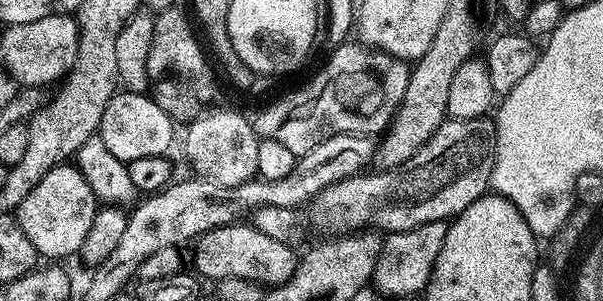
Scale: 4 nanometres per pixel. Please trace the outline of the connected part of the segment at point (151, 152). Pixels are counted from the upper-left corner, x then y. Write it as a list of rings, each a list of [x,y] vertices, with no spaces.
[[[123,90],[108,101],[104,117],[100,117],[96,135],[104,141],[112,157],[128,164],[140,157],[166,155],[170,142],[174,139],[174,130],[174,120],[168,117],[168,113],[164,113],[164,109],[160,109],[160,105],[156,105],[156,101],[150,98],[149,94]]]

